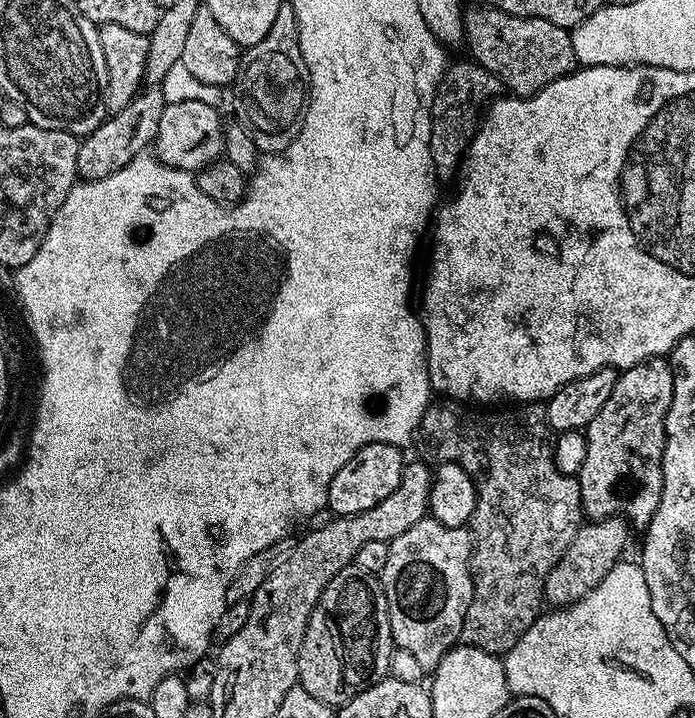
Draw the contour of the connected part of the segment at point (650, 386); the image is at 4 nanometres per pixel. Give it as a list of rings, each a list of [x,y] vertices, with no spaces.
[[[653,358],[617,375],[606,406],[586,429],[586,462],[578,473],[585,517],[623,518],[632,526],[647,526],[654,518],[664,485],[664,419],[674,394],[673,371],[667,359]]]

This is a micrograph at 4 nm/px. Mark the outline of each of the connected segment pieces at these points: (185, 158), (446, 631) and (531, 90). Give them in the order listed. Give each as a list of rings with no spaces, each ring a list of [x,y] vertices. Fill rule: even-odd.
[[[183,100],[173,104],[165,103],[162,122],[158,122],[158,134],[154,141],[154,155],[166,166],[183,172],[197,173],[208,168],[224,156],[224,126],[215,103],[207,104],[197,100]]]
[[[425,518],[414,522],[414,526],[410,526],[410,530],[406,530],[406,534],[398,534],[398,538],[394,538],[390,542],[390,555],[386,562],[386,566],[380,571],[378,577],[381,584],[384,585],[384,593],[386,594],[386,602],[388,603],[388,617],[390,618],[390,630],[392,631],[392,643],[397,648],[407,650],[415,660],[422,665],[425,670],[435,670],[438,662],[442,662],[442,658],[451,648],[457,647],[460,640],[460,631],[464,628],[464,619],[466,618],[466,610],[472,601],[472,545],[474,537],[467,527],[451,528],[450,526],[442,526],[442,522],[431,518]]]
[[[487,6],[469,12],[467,9],[463,18],[467,55],[487,72],[493,72],[509,93],[521,98],[533,96],[550,82],[569,76],[577,67],[571,31],[546,18],[515,16]]]

